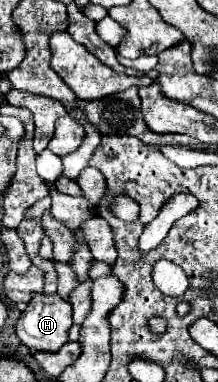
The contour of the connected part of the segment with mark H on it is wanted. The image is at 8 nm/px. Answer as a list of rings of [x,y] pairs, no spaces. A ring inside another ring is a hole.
[[[36,293],[16,323],[18,339],[36,351],[56,351],[68,341],[72,305],[60,295]]]

